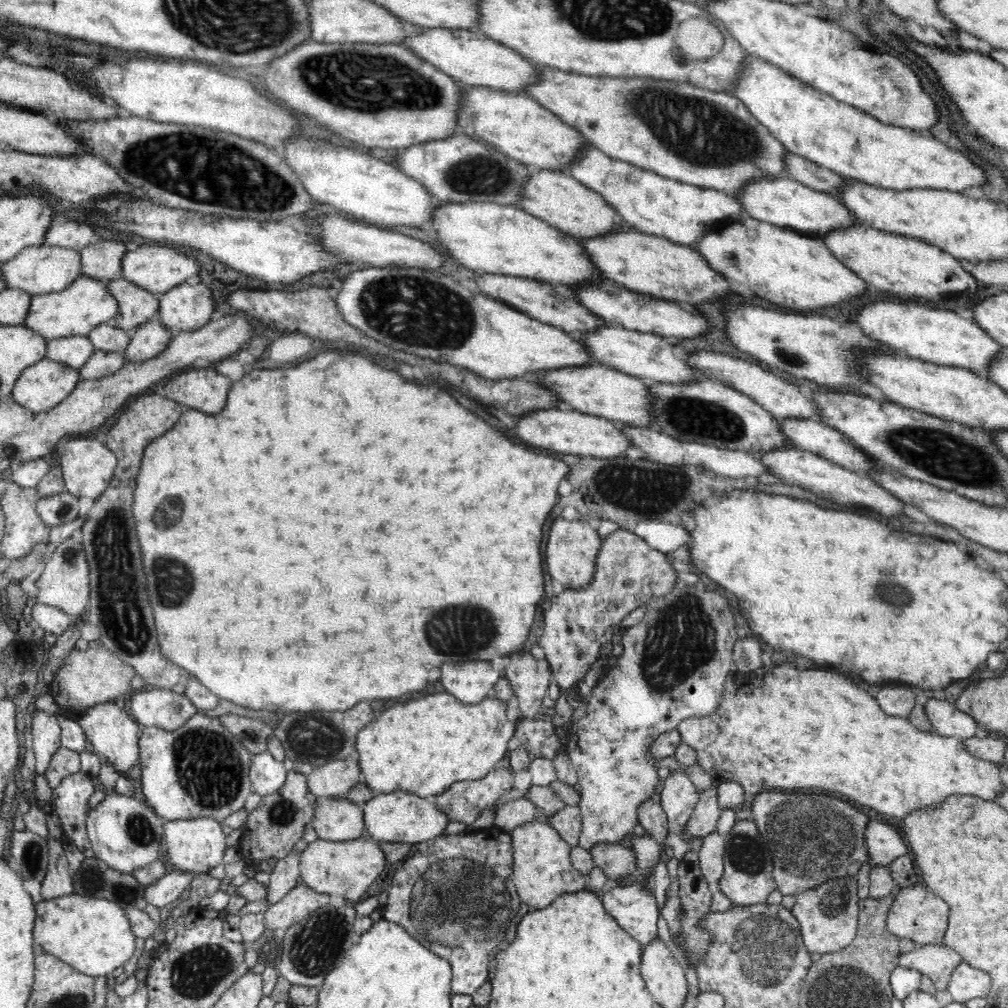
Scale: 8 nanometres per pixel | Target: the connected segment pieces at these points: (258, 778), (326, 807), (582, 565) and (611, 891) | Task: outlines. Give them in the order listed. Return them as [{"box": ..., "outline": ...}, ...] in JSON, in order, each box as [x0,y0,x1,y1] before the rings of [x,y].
[{"box":[248,750,288,797],"outline":[[[258,750],[251,756],[248,777],[252,790],[261,797],[277,793],[286,782],[288,772],[284,767],[284,761],[276,760],[268,750],[266,752]]]},{"box":[311,796,364,842],"outline":[[[344,796],[321,798],[311,824],[321,840],[348,842],[361,839],[364,832],[362,807]]]},{"box":[546,517,601,592],"outline":[[[564,517],[552,522],[546,542],[546,564],[548,574],[556,578],[567,591],[578,592],[584,590],[590,581],[594,580],[596,560],[601,547],[600,535],[594,527],[579,520],[566,520]]]},{"box":[599,885,658,945],"outline":[[[638,885],[609,886],[599,896],[602,907],[622,930],[641,945],[658,936],[658,904],[650,891]]]}]

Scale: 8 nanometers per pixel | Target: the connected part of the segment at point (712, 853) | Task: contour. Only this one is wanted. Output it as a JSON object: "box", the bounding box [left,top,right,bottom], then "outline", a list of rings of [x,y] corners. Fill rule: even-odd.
{"box":[698,831,727,890],"outline":[[[714,831],[704,838],[702,848],[698,852],[700,859],[700,869],[706,877],[712,890],[718,889],[718,880],[722,876],[723,862],[722,856],[726,852],[727,839],[717,831]]]}

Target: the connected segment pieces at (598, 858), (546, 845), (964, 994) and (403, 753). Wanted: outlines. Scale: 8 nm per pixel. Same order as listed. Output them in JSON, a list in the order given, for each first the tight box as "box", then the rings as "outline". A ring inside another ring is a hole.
[{"box":[590,843,634,883],"outline":[[[602,843],[590,848],[597,870],[606,873],[610,883],[634,872],[634,852],[621,844]]]},{"box":[511,820,587,910],"outline":[[[534,820],[511,829],[512,870],[511,880],[519,899],[531,910],[542,910],[558,896],[582,890],[587,885],[587,876],[574,868],[570,860],[573,847],[566,843],[550,823]]]},{"box":[947,960,991,1003],"outline":[[[962,960],[954,968],[947,989],[953,1000],[960,1003],[972,998],[986,998],[991,992],[991,976]]]},{"box":[355,694,520,799],"outline":[[[432,694],[396,704],[355,737],[358,768],[376,794],[406,791],[426,799],[454,783],[480,780],[499,767],[520,721],[508,719],[506,702],[492,695],[479,704],[462,704],[450,694]]]}]

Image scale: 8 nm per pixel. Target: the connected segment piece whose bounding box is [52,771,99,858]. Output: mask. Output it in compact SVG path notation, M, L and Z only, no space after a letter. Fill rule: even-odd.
M74 772L53 788L52 810L60 819L67 840L75 844L86 858L94 858L86 834L88 800L99 787L88 773Z

